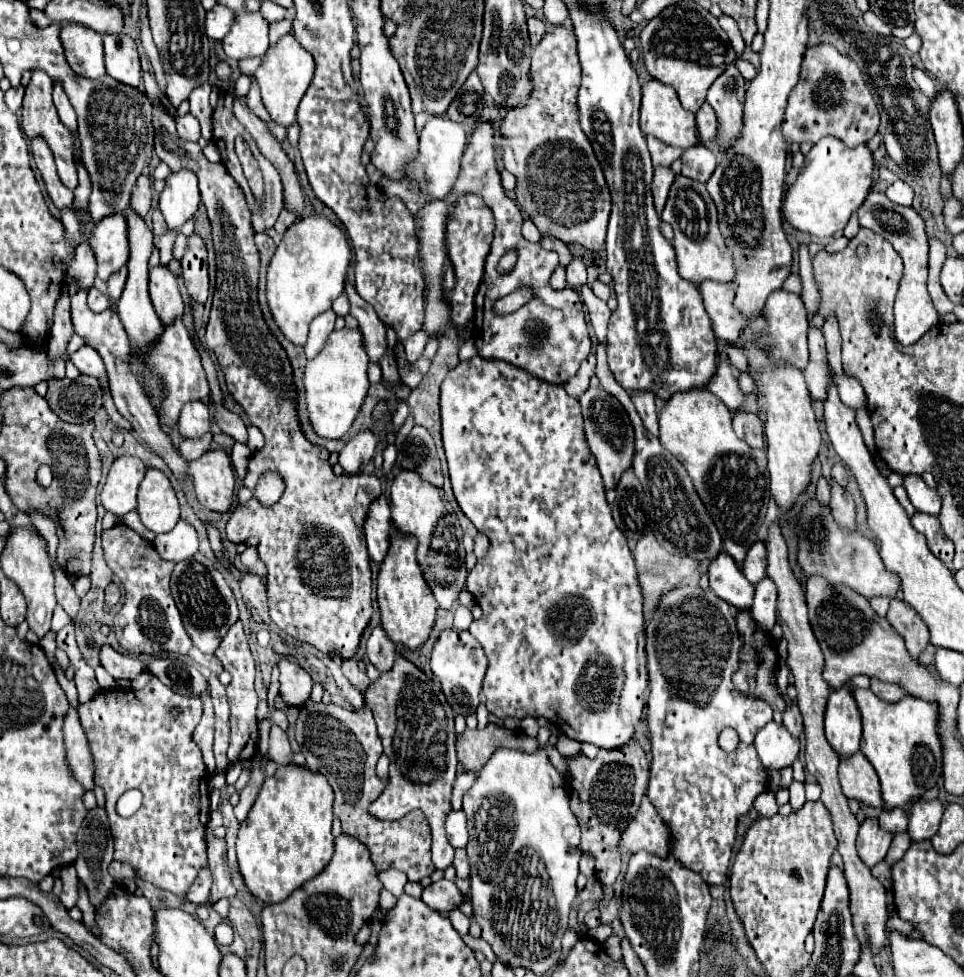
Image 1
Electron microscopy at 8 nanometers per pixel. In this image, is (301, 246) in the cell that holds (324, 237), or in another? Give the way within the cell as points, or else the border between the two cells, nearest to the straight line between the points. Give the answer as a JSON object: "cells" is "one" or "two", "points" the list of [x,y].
{"cells":"one","points":[[313,243]]}

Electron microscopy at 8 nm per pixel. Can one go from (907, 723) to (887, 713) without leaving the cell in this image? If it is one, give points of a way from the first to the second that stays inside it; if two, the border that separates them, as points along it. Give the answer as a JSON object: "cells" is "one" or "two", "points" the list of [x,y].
{"cells":"one","points":[[897,716]]}

